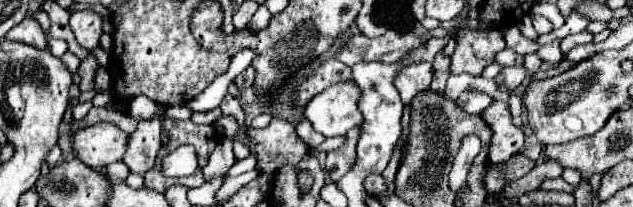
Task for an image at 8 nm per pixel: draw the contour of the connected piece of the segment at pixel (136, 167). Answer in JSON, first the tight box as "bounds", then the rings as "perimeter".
{"bounds":[124,110,164,176],"perimeter":[[[164,110],[148,120],[138,122],[138,130],[128,140],[128,154],[124,158],[132,174],[144,176],[152,170],[158,150],[160,150],[160,128],[164,120]]]}

